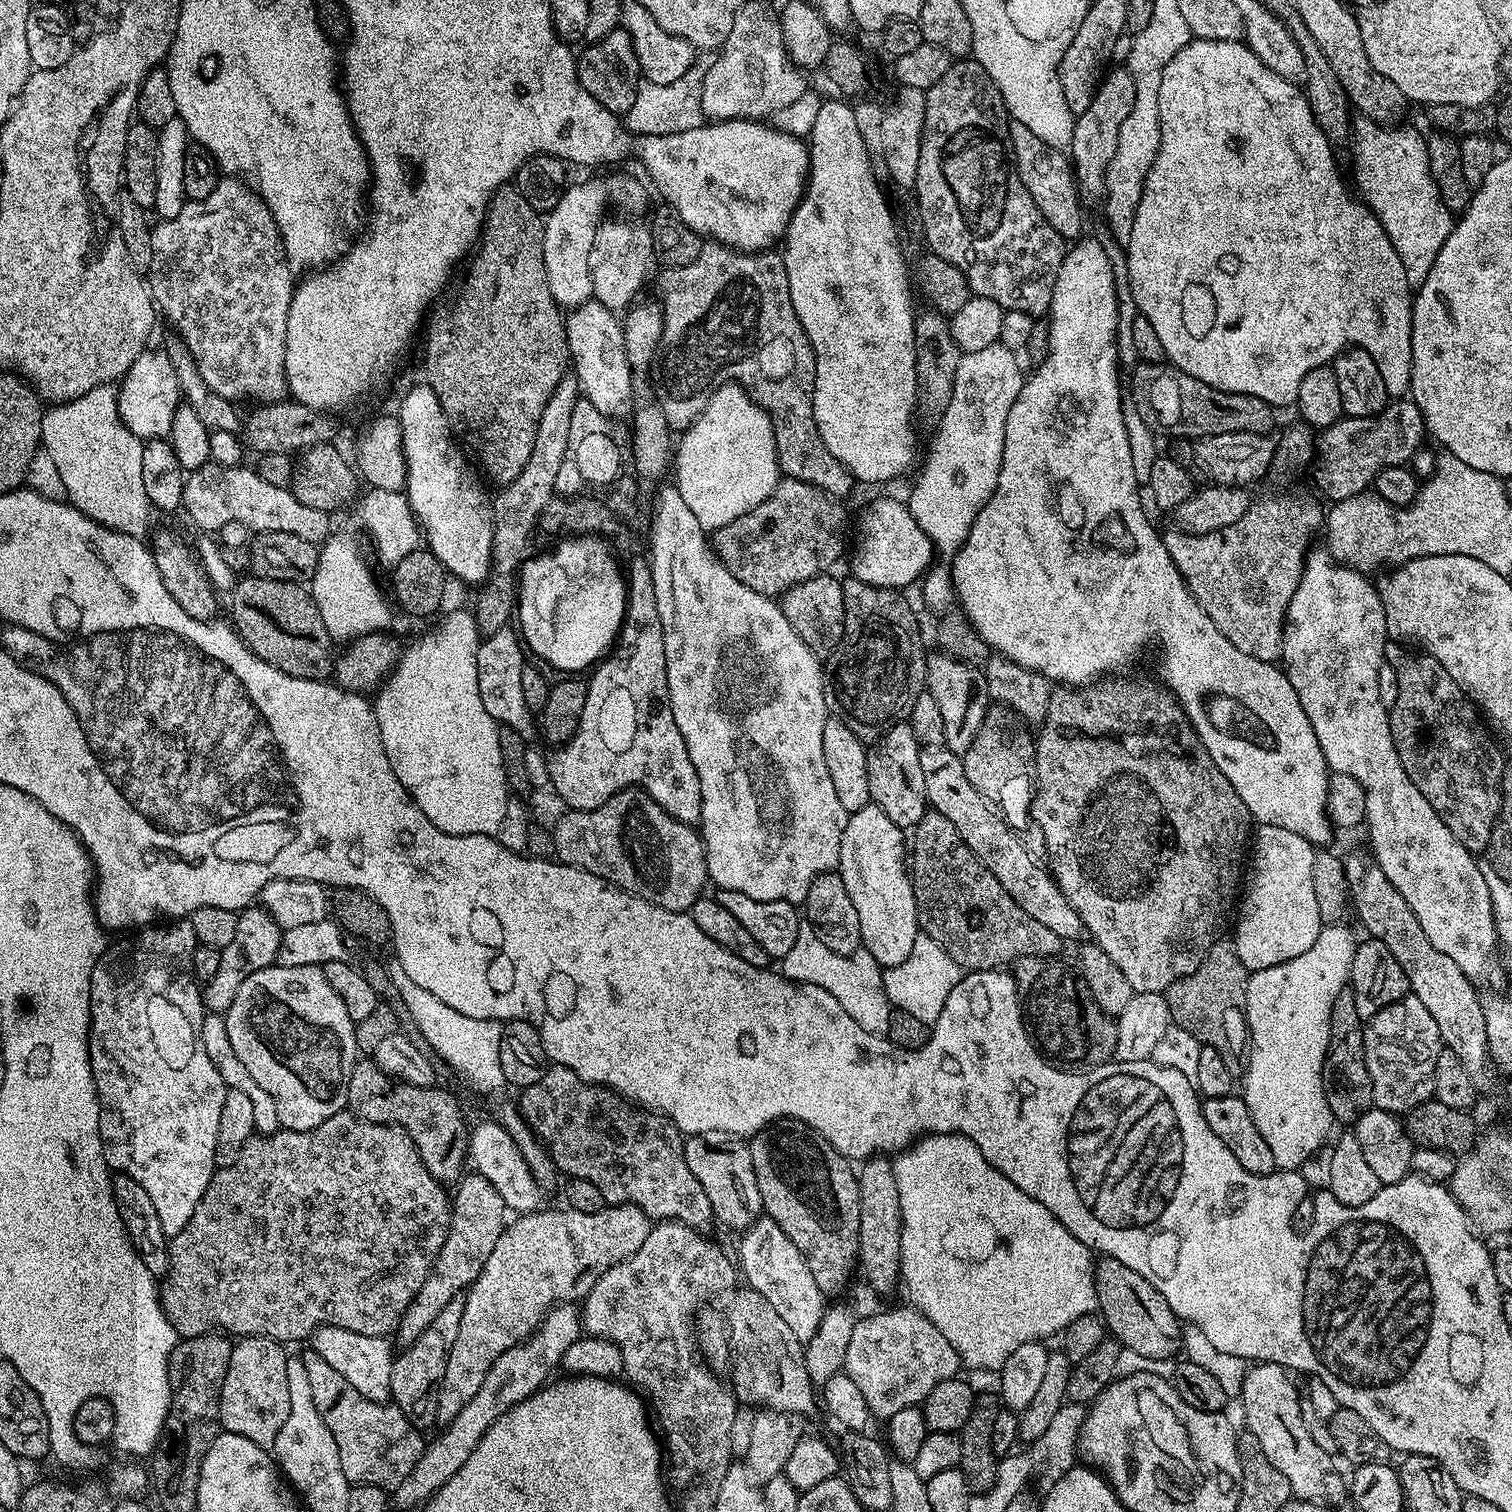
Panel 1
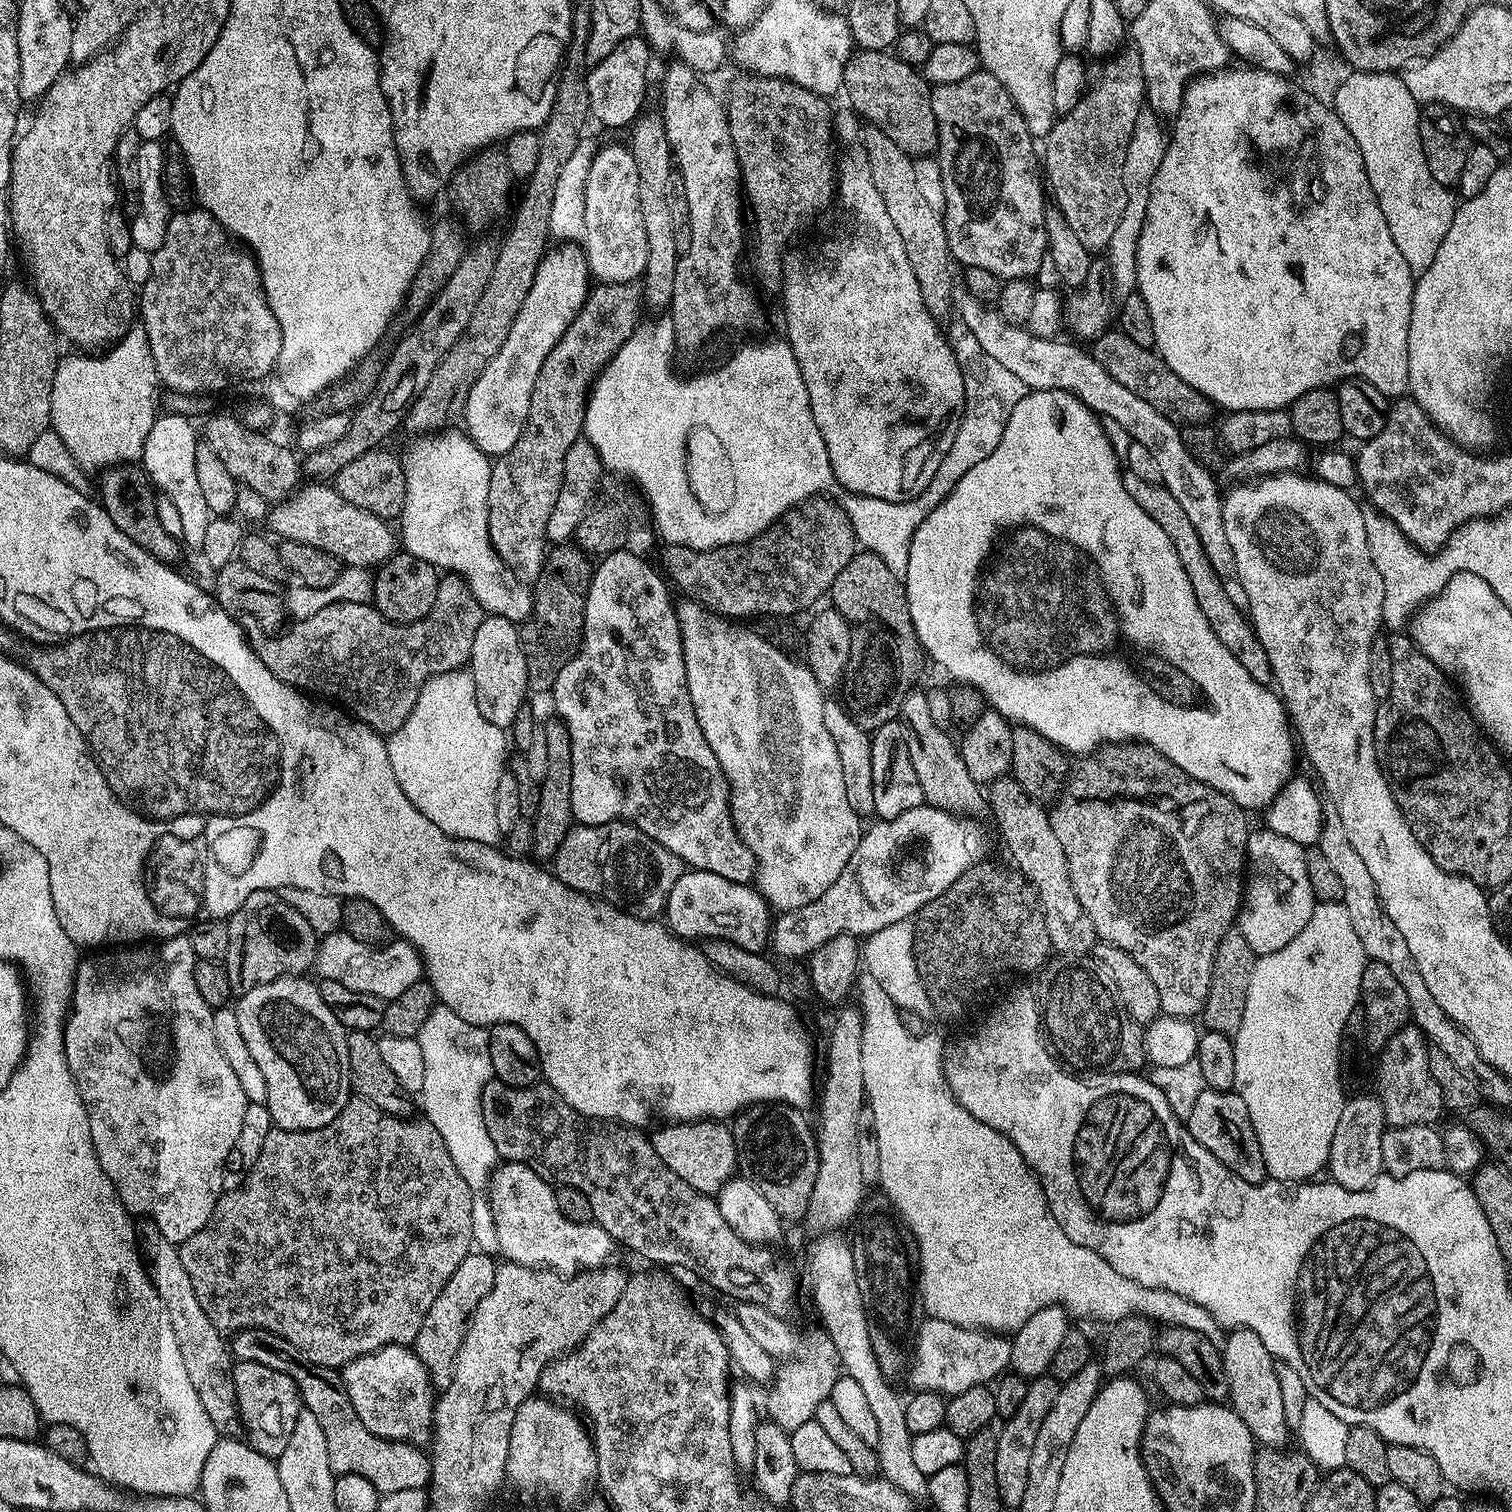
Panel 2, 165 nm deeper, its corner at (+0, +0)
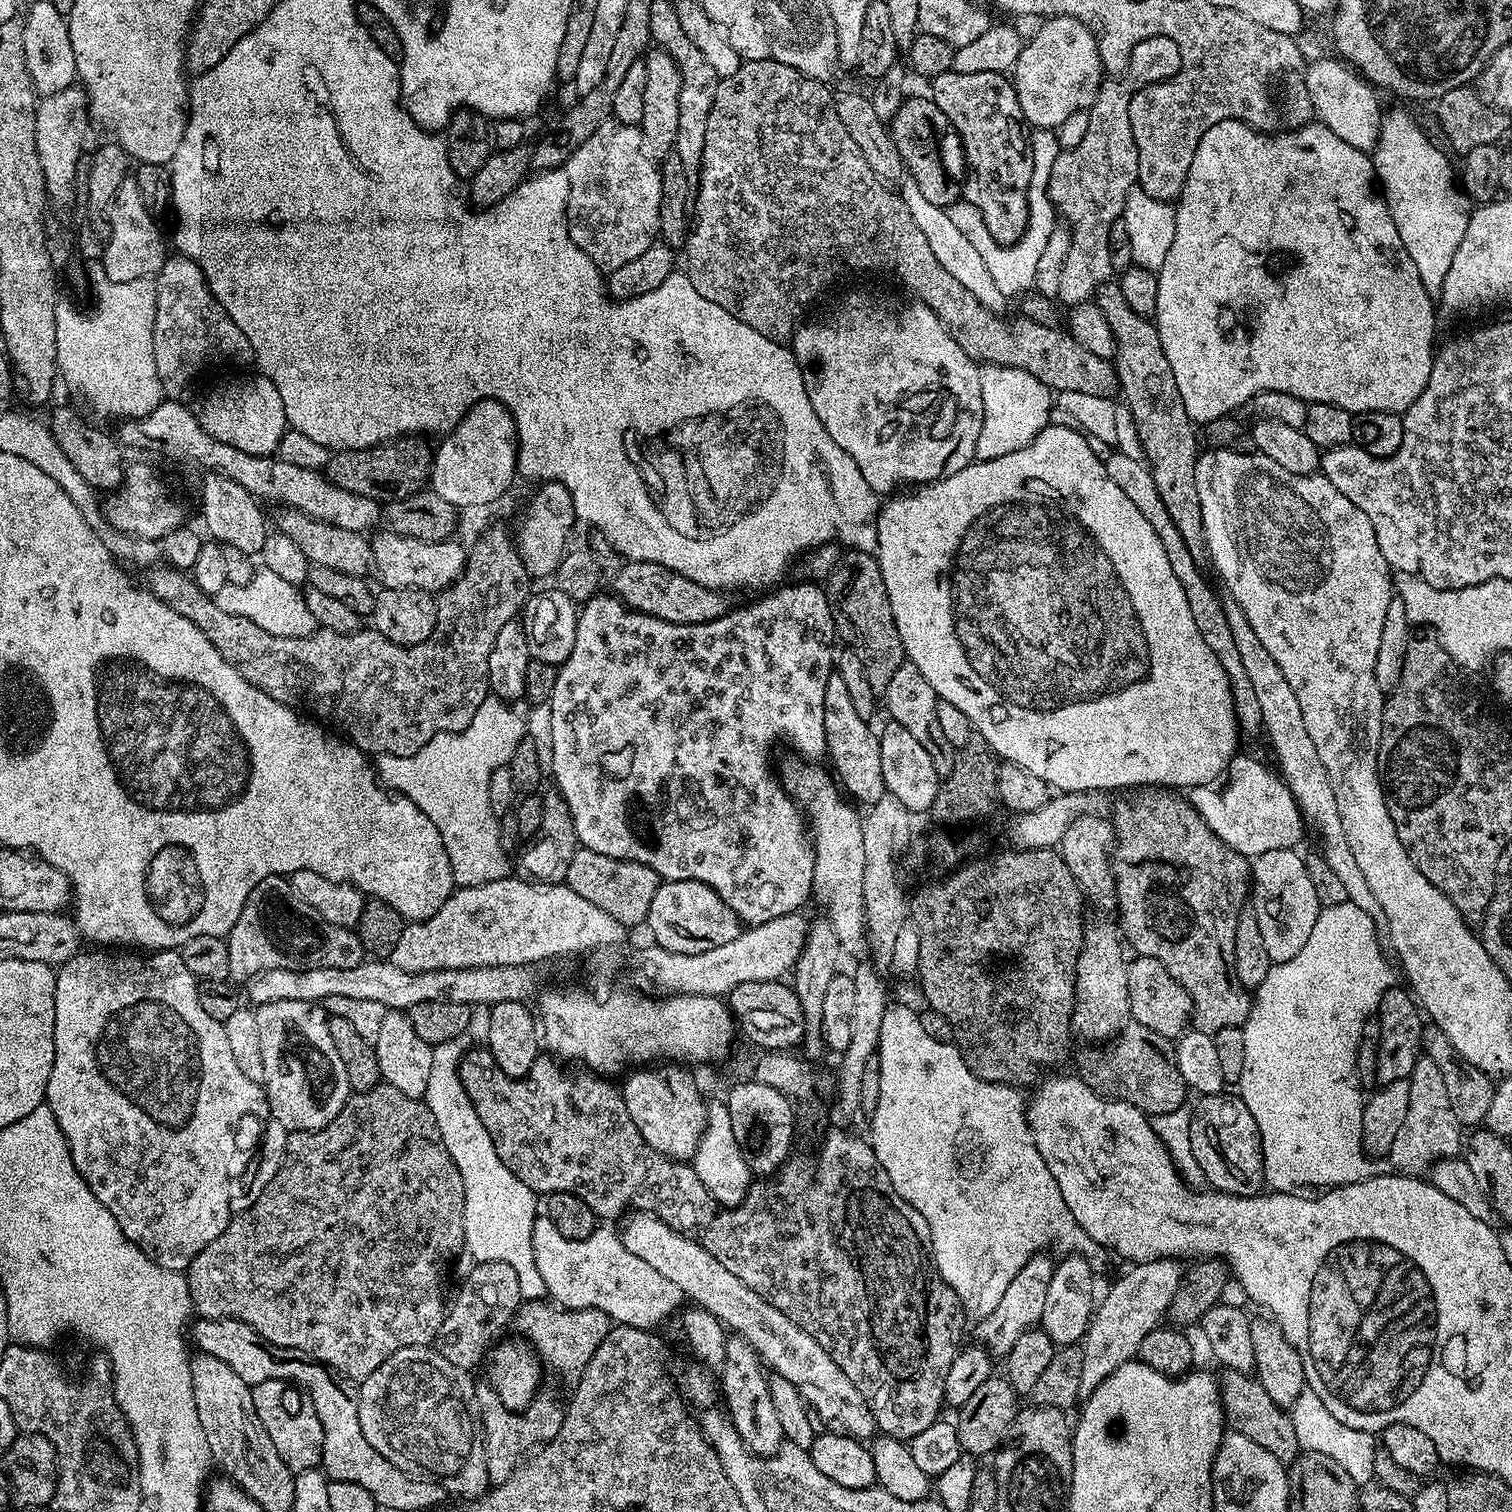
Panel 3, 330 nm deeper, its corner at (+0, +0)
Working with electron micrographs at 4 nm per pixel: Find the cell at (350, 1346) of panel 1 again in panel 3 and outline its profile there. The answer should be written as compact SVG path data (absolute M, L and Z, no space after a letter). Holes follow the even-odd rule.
M435 1347L403 1348L370 1378L359 1381L358 1422L366 1442L398 1470L416 1480L435 1480L445 1493L465 1498L483 1496L490 1488L484 1438L468 1405L474 1396L473 1377L455 1368Z

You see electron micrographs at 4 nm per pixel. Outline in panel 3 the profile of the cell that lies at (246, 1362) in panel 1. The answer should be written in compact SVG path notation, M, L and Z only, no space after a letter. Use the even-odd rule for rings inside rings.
M267 1380L261 1384L251 1385L251 1389L254 1410L262 1426L266 1426L266 1434L270 1434L270 1442L274 1442L278 1454L282 1454L288 1469L293 1474L319 1469L324 1439L322 1422L318 1422L318 1410L314 1410L314 1402L306 1399L305 1393L287 1380Z

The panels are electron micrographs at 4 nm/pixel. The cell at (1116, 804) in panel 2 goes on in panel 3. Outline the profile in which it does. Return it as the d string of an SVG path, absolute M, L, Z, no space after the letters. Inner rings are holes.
M1144 790L1140 794L1141 796L1133 802L1132 808L1126 809L1124 816L1114 820L1116 843L1110 857L1110 867L1112 875L1116 877L1116 908L1118 913L1120 912L1118 927L1123 939L1131 951L1133 948L1133 953L1136 956L1158 958L1158 962L1162 962L1162 966L1166 966L1170 978L1174 978L1174 982L1178 982L1178 986L1182 986L1182 990L1186 990L1186 994L1190 994L1190 1002L1192 1003L1191 1027L1195 1031L1205 1032L1211 1037L1218 1030L1241 1027L1248 1021L1248 1015L1252 1013L1252 1001L1254 999L1253 993L1244 988L1242 982L1238 982L1236 967L1234 966L1234 930L1238 930L1238 918L1240 913L1245 911L1250 900L1252 870L1249 857L1234 851L1230 846L1226 846L1226 842L1219 840L1214 834L1214 830L1210 830L1208 823L1198 814L1198 810L1193 808L1185 797L1184 800L1180 797L1183 795L1173 794L1168 790Z

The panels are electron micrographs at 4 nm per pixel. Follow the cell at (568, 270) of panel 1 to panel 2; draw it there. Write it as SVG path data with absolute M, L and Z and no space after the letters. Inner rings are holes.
M579 243L564 244L560 252L552 251L545 251L540 260L530 294L526 294L526 302L522 302L502 350L490 358L486 370L474 382L470 398L466 398L462 418L466 420L467 435L489 456L504 455L522 434L538 370L542 370L542 362L566 334L570 322L574 322L590 291L588 258L583 247Z

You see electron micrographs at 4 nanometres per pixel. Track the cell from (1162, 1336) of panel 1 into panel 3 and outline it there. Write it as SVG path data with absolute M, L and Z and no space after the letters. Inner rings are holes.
M1224 1368L1221 1373L1218 1376L1220 1404L1224 1407L1227 1427L1238 1434L1246 1434L1250 1442L1258 1442L1258 1446L1270 1450L1270 1454L1274 1454L1274 1458L1278 1458L1285 1466L1291 1465L1302 1451L1298 1434L1294 1434L1291 1415L1275 1404L1255 1375L1239 1372L1233 1368Z

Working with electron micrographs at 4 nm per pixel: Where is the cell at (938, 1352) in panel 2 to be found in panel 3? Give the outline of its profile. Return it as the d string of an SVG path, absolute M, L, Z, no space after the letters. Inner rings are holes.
M1048 1254L1032 1256L1026 1262L1026 1266L1022 1266L1022 1270L1018 1270L1014 1282L1010 1282L1010 1286L1006 1286L1006 1294L1002 1294L1002 1302L998 1302L998 1306L994 1306L994 1310L990 1310L990 1314L979 1317L975 1321L975 1343L987 1348L993 1357L1003 1358L1010 1350L1010 1346L1014 1346L1014 1342L1018 1342L1018 1338L1022 1338L1022 1334L1027 1328L1035 1328L1039 1325L1042 1309L1046 1306L1046 1286L1050 1286L1054 1267L1054 1260L1051 1258L1053 1259Z

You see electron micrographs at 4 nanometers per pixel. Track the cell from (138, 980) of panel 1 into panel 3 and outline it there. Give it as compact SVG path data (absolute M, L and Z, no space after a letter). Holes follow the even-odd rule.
M81 950L76 953L74 958L70 958L66 963L59 965L58 975L56 977L56 989L54 990L54 1066L50 1070L50 1082L46 1086L46 1103L48 1109L54 1114L54 1118L58 1122L58 1126L62 1130L62 1134L68 1139L68 1149L72 1155L74 1166L78 1170L80 1177L86 1182L86 1186L94 1194L94 1198L98 1198L98 1202L102 1202L102 1206L106 1210L110 1210L110 1214L114 1214L114 1218L118 1222L118 1226L122 1230L122 1234L126 1234L126 1238L130 1242L134 1242L138 1247L152 1259L158 1266L162 1266L168 1272L184 1272L190 1266L190 1262L200 1253L203 1248L210 1246L210 1242L214 1242L214 1238L218 1238L218 1234L222 1234L222 1230L226 1230L228 1221L234 1212L234 1191L232 1192L232 1167L236 1164L236 1127L243 1122L247 1116L264 1116L269 1115L268 1098L264 1094L261 1081L246 1078L246 1074L242 1074L238 1062L234 1059L234 1054L230 1051L230 1041L226 1038L226 1030L221 1021L210 1018L210 1014L206 1014L206 1010L202 1010L202 1006L198 1003L198 990L196 989L196 976L190 974L190 970L186 970L186 962L182 962L179 951L176 950L156 950L151 954L136 954L140 956L123 956L120 950L92 950L96 952L87 952Z

